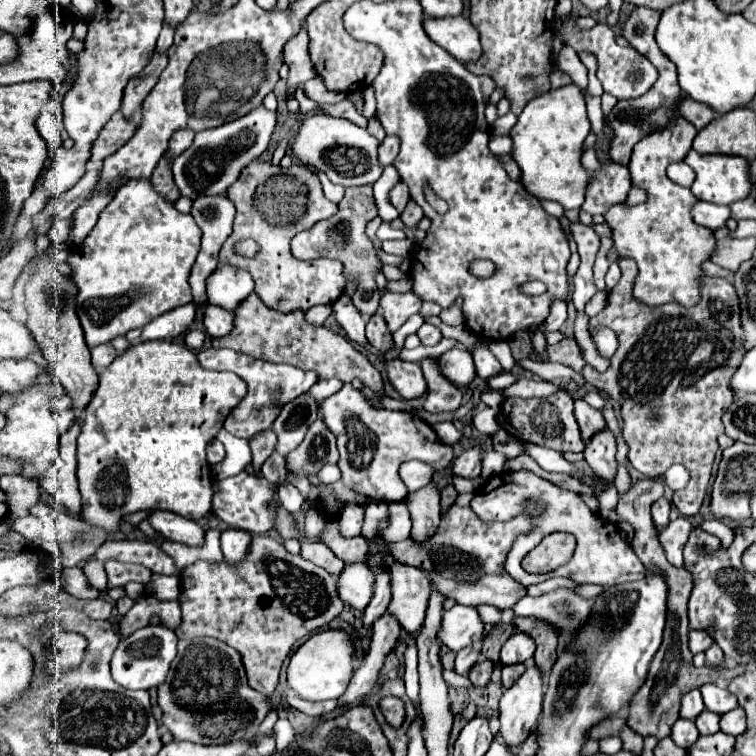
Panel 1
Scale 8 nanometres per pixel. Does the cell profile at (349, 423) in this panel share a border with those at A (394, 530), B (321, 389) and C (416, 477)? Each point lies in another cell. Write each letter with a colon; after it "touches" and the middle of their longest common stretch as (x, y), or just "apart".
A: touches (396, 501)
B: touches (333, 393)
C: touches (409, 461)

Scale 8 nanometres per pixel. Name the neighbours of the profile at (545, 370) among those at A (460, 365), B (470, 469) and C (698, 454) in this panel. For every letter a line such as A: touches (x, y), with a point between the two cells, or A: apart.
A: apart
B: apart
C: touches (561, 363)

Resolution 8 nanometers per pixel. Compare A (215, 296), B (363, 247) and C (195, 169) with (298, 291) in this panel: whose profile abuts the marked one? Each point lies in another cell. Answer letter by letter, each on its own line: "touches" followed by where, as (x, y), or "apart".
A: touches (242, 269)
B: touches (319, 257)
C: touches (239, 174)

